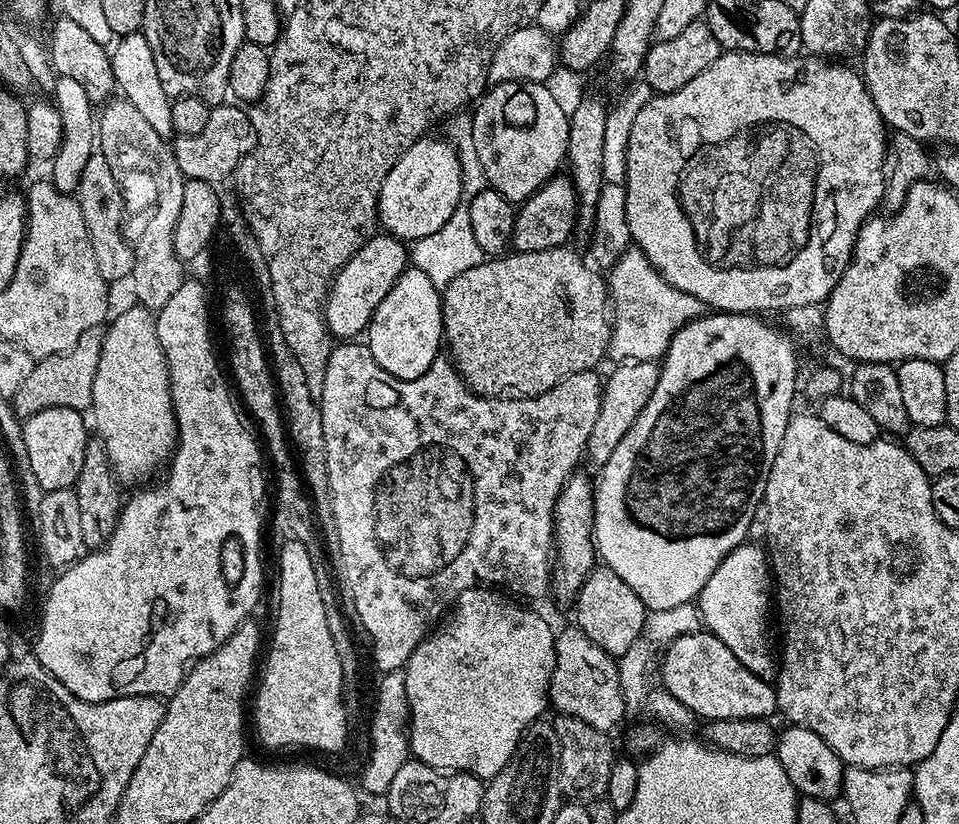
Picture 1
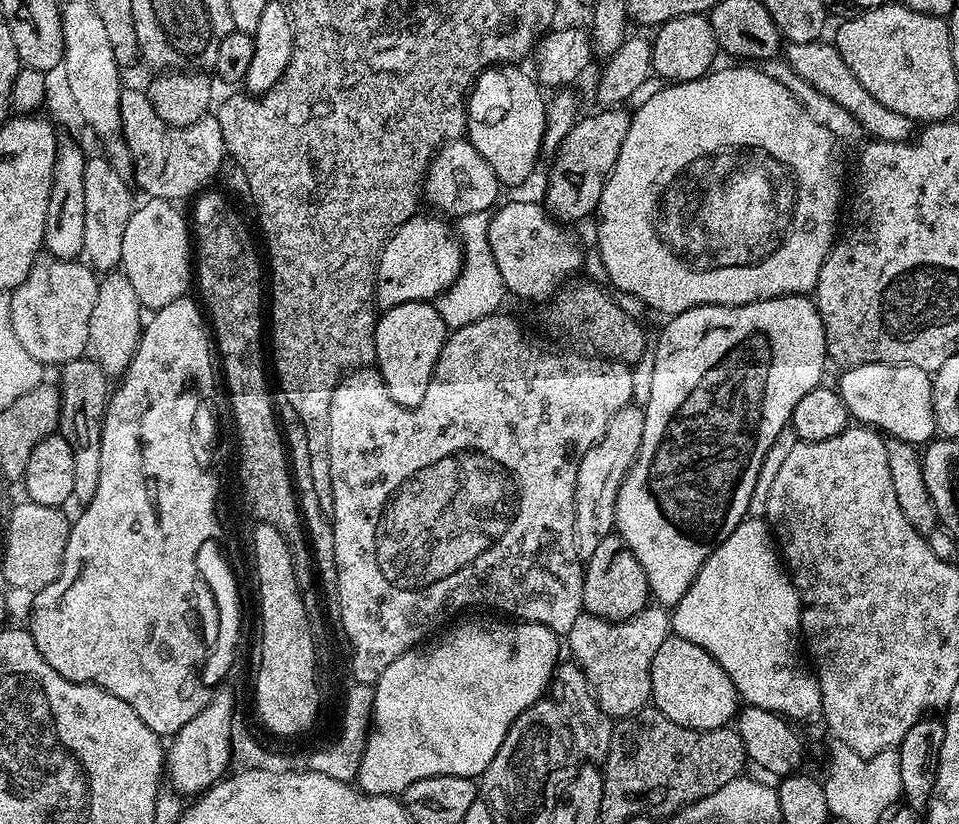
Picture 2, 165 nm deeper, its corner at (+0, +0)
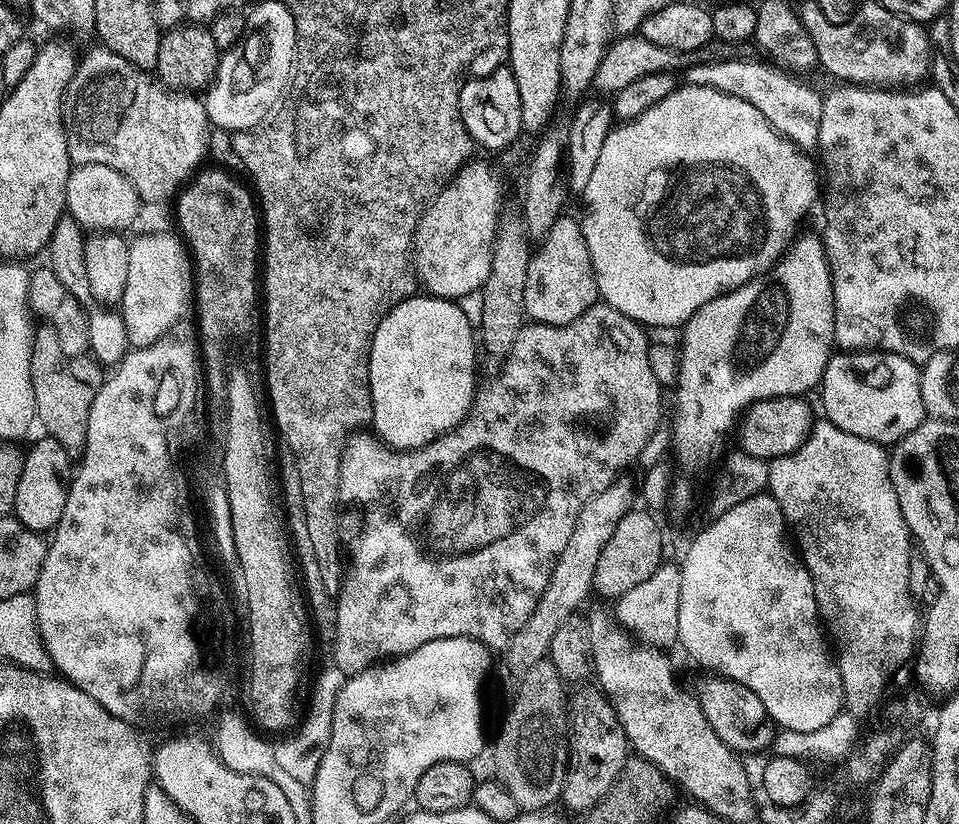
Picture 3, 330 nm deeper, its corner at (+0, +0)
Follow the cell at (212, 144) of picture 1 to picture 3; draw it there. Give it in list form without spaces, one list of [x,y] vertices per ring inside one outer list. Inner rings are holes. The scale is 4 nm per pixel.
[[[96,46],[93,52],[88,52],[85,56],[81,55],[79,57],[76,65],[76,73],[74,74],[74,78],[70,78],[68,89],[64,95],[64,133],[66,134],[66,150],[68,151],[68,156],[71,158],[73,165],[101,164],[102,166],[110,166],[110,170],[118,170],[132,183],[141,201],[148,201],[150,203],[158,203],[160,201],[168,202],[193,179],[194,173],[201,167],[199,164],[202,163],[203,160],[206,160],[208,156],[209,131],[210,125],[208,123],[208,115],[204,109],[203,99],[201,99],[199,95],[181,94],[165,88],[164,85],[160,83],[159,79],[153,78],[149,73],[138,70],[138,66],[130,66],[130,62],[126,62],[126,58],[118,58],[118,54],[114,54],[109,48],[103,46]]]

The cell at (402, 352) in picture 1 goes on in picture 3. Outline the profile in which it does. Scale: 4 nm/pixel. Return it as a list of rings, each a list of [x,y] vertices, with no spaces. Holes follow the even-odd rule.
[[[413,294],[398,306],[394,306],[382,318],[378,330],[372,339],[372,349],[370,350],[370,394],[372,395],[372,419],[371,427],[375,435],[379,436],[389,448],[397,450],[407,450],[410,448],[421,448],[426,446],[431,440],[436,440],[440,436],[453,431],[467,416],[472,404],[472,397],[476,395],[478,379],[476,380],[476,348],[478,352],[478,340],[474,335],[474,326],[467,321],[466,315],[460,309],[459,303],[455,300],[446,300],[442,296],[430,296],[427,294]]]

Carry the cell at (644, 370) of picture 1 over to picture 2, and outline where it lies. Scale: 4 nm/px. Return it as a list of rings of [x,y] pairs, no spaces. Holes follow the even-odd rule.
[[[636,402],[627,404],[625,408],[618,410],[618,414],[614,414],[610,426],[606,428],[606,434],[602,434],[602,438],[593,448],[586,450],[578,466],[574,490],[574,546],[581,561],[588,561],[602,538],[613,535],[618,492],[642,446],[642,430],[646,430],[643,407]]]

